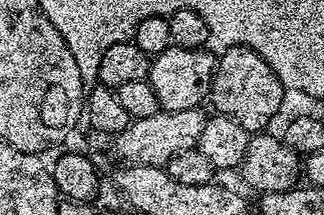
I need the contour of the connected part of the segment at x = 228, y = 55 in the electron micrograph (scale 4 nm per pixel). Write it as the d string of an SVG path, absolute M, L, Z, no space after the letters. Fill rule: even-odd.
M233 45L224 48L222 52L215 62L215 74L209 94L210 104L215 104L214 112L224 113L229 119L241 123L248 134L264 132L283 105L285 90L282 83L269 67L269 63L265 63L265 59L261 59L261 55L249 47Z

